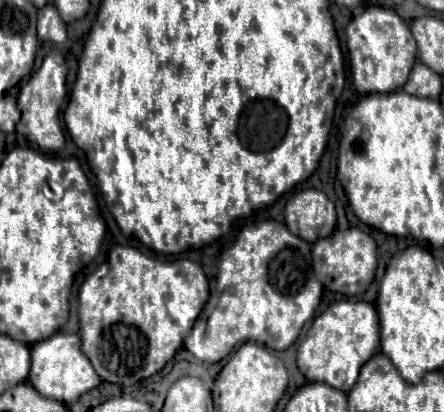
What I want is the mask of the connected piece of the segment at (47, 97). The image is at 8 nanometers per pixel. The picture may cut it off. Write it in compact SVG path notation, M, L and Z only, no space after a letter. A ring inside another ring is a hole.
M52 50L42 66L30 75L30 80L24 84L17 97L17 106L21 118L16 125L19 130L27 132L29 142L36 142L42 150L62 150L64 148L64 132L60 126L60 107L67 98L66 89L66 62L58 50Z

